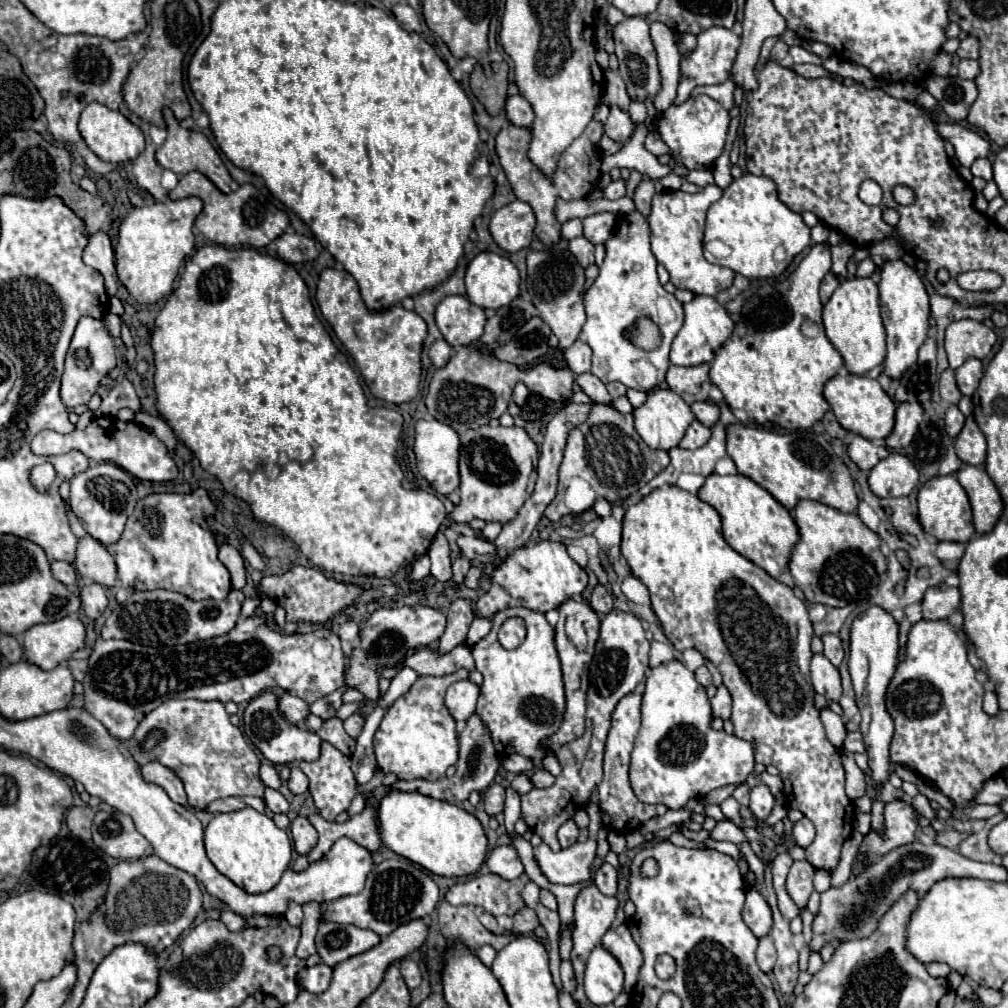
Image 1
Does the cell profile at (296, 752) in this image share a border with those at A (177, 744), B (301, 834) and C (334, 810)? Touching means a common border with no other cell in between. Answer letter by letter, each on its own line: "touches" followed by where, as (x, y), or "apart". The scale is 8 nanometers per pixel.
A: touches (245, 736)
B: apart
C: touches (315, 759)

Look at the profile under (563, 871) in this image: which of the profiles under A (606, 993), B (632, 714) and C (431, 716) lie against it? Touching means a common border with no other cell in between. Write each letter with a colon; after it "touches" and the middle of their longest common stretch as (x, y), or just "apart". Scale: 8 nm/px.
A: apart
B: touches (600, 815)
C: apart

